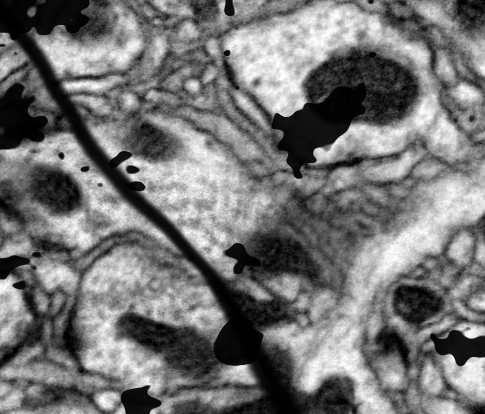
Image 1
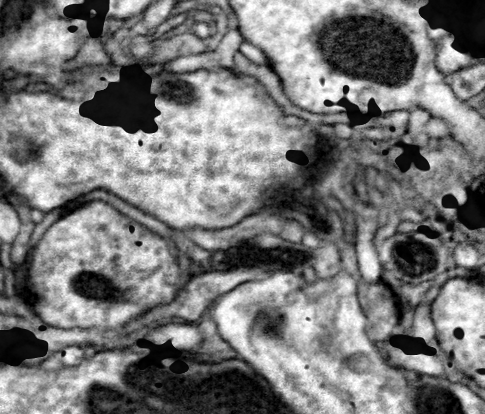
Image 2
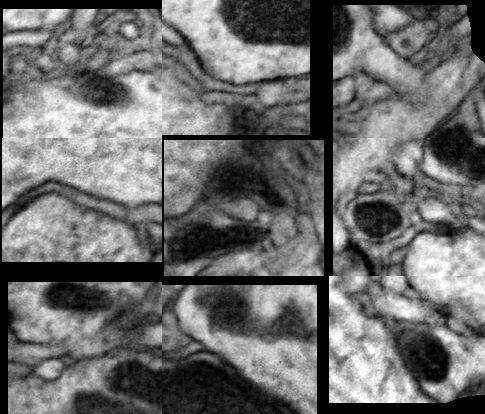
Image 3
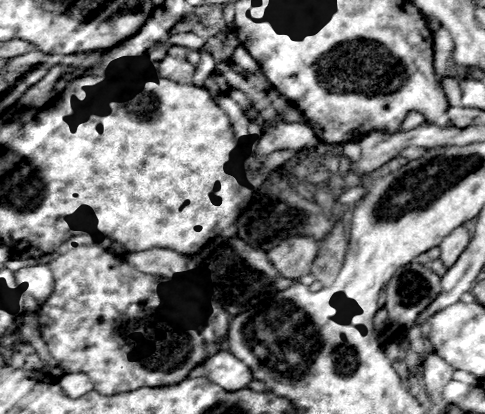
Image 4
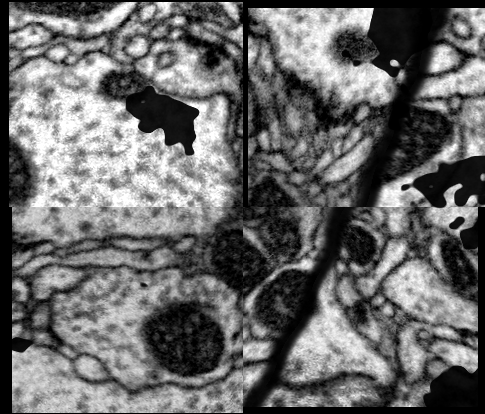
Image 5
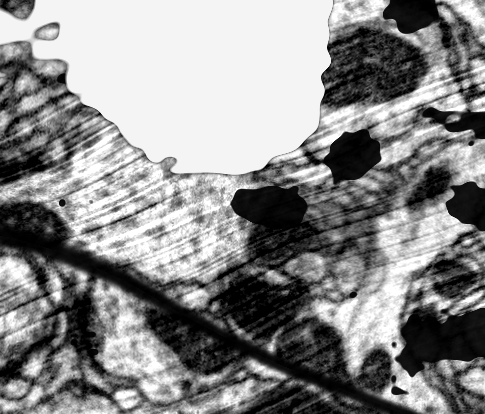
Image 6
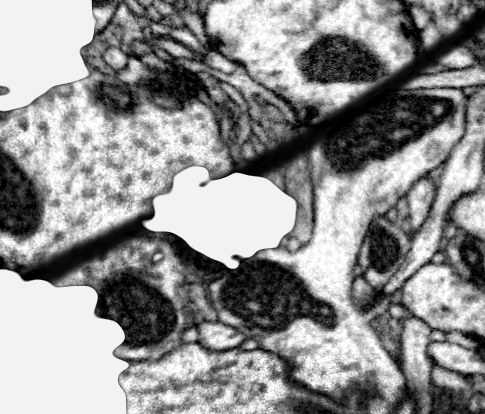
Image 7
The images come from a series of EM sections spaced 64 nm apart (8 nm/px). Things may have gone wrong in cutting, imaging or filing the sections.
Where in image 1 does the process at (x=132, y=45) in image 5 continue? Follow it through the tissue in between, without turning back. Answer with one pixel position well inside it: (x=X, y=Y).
(x=128, y=103)

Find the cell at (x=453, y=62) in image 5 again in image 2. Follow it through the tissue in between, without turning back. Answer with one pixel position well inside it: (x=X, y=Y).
(x=451, y=55)

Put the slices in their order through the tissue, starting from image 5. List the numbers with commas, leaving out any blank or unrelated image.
5, 7, 4, 6, 1, 3, 2

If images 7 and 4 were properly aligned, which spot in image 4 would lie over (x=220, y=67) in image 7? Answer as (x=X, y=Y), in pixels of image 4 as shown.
(x=241, y=62)

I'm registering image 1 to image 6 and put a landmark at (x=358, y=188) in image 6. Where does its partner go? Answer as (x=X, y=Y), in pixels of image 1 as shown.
(x=345, y=202)

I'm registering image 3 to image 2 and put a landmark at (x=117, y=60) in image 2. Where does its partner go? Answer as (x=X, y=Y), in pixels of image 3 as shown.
(x=50, y=73)

